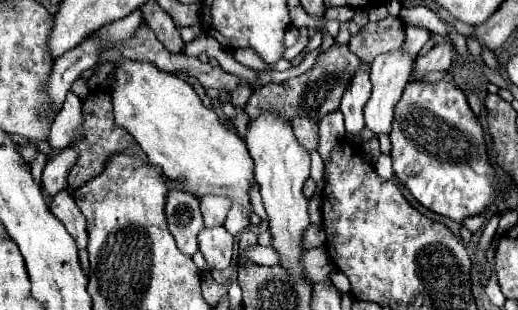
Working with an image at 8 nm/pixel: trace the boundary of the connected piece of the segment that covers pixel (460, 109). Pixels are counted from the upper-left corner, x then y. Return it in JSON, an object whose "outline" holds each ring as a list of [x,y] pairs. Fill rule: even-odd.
{"outline":[[[449,80],[439,82],[407,82],[401,100],[395,106],[393,130],[389,134],[393,150],[391,158],[395,162],[395,176],[409,188],[409,192],[429,210],[443,214],[451,220],[465,220],[469,216],[489,212],[489,206],[497,200],[501,190],[499,178],[487,162],[487,150],[483,140],[483,128],[475,114],[471,112],[467,98],[461,88]]]}

